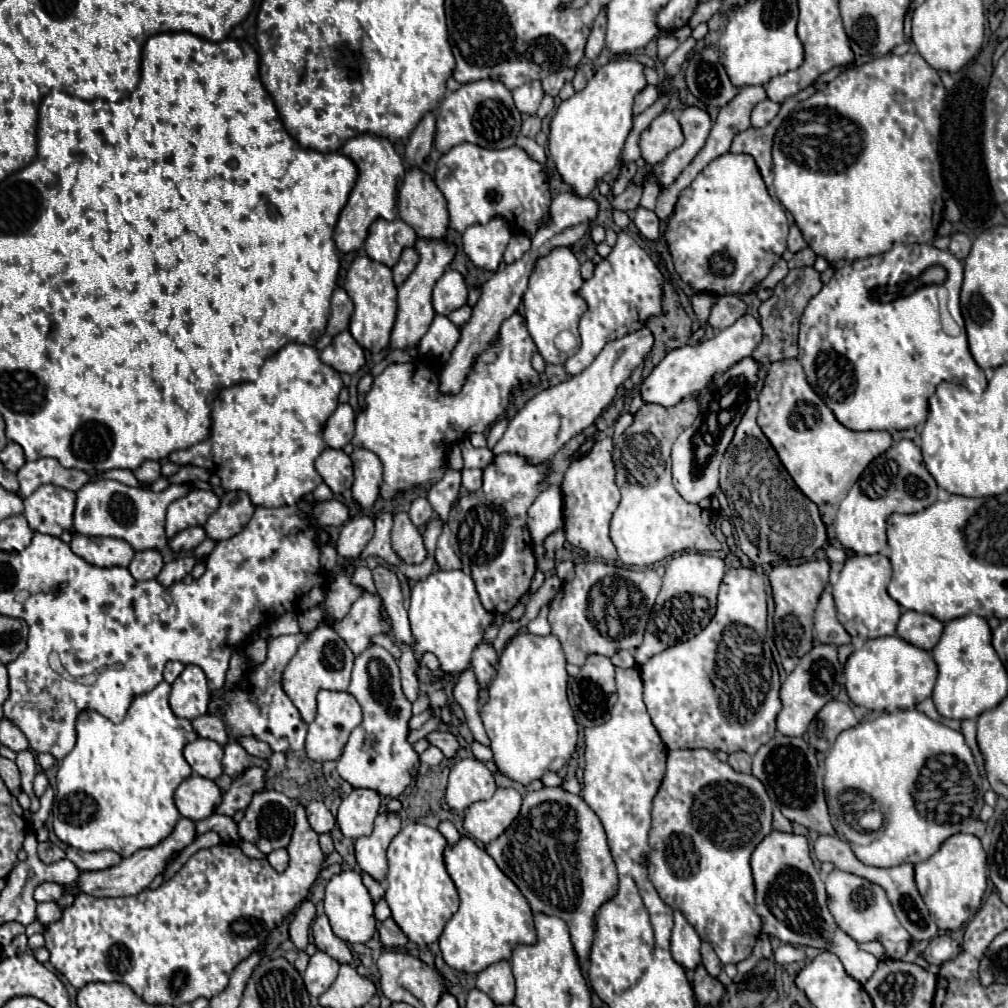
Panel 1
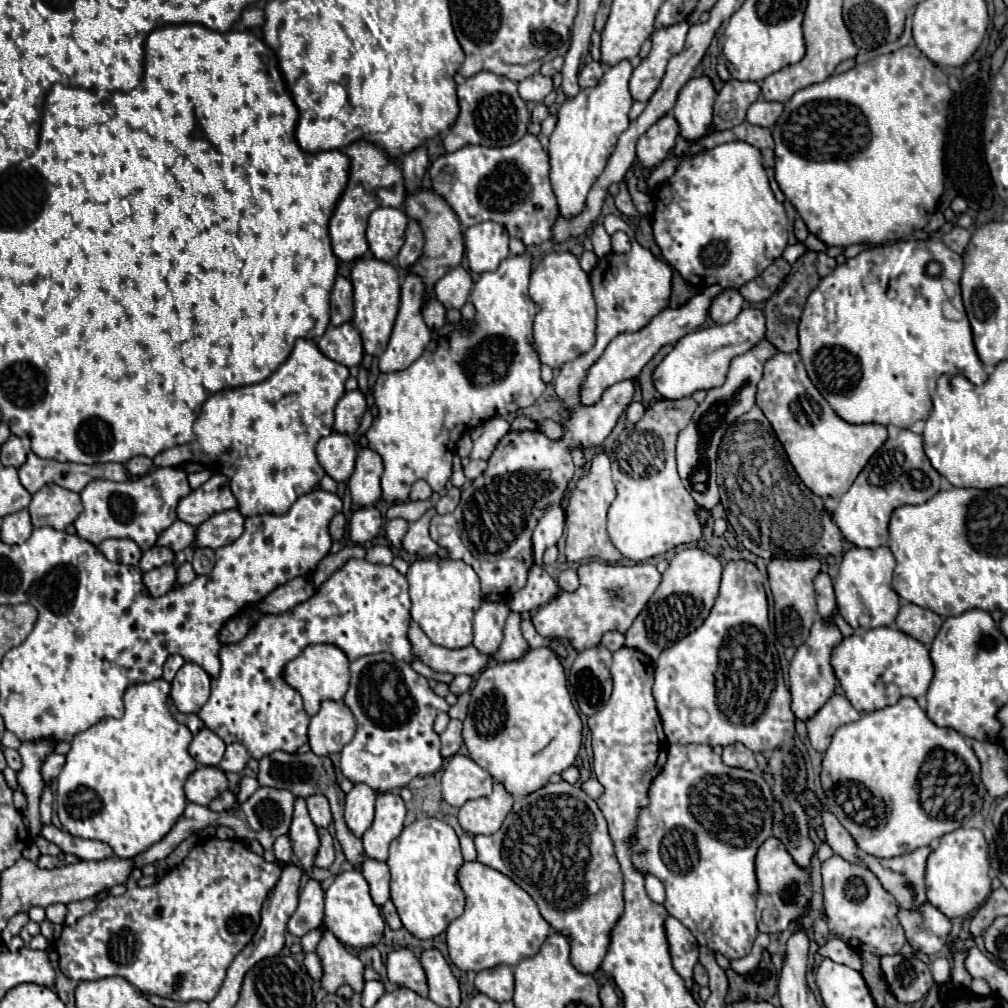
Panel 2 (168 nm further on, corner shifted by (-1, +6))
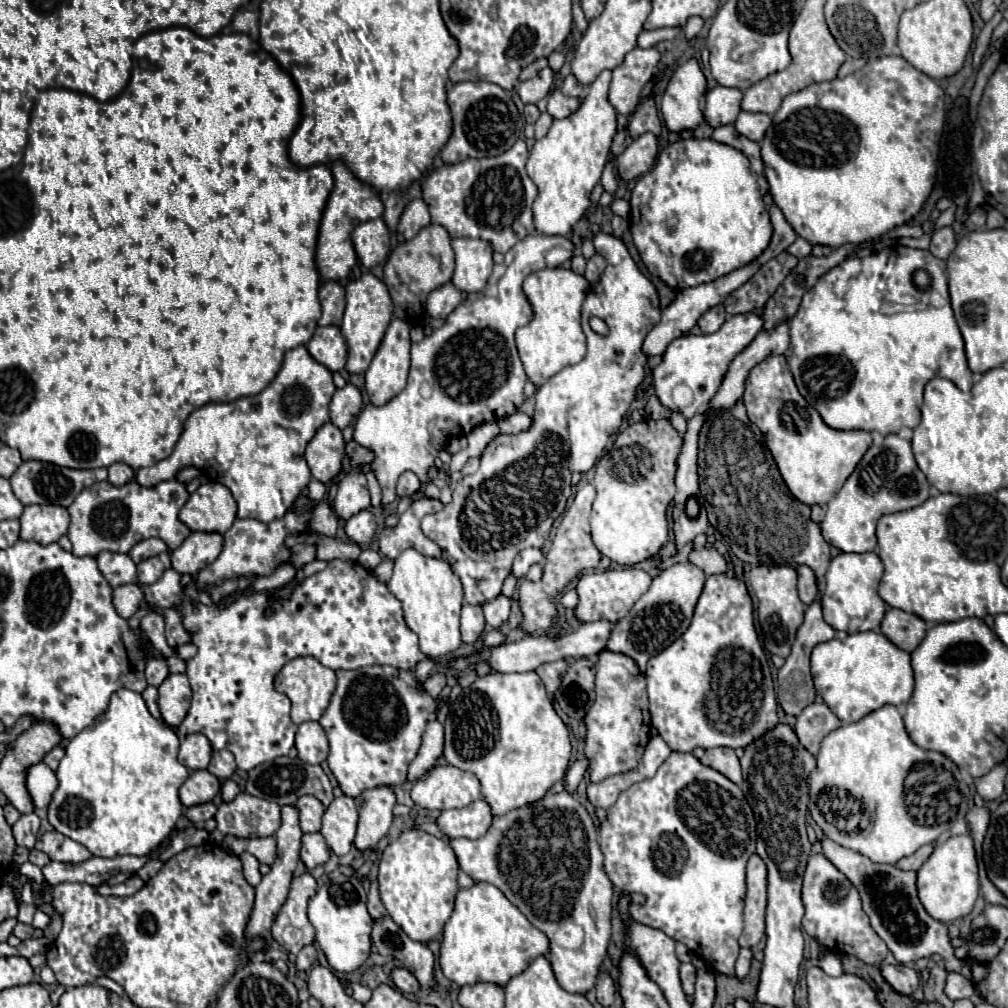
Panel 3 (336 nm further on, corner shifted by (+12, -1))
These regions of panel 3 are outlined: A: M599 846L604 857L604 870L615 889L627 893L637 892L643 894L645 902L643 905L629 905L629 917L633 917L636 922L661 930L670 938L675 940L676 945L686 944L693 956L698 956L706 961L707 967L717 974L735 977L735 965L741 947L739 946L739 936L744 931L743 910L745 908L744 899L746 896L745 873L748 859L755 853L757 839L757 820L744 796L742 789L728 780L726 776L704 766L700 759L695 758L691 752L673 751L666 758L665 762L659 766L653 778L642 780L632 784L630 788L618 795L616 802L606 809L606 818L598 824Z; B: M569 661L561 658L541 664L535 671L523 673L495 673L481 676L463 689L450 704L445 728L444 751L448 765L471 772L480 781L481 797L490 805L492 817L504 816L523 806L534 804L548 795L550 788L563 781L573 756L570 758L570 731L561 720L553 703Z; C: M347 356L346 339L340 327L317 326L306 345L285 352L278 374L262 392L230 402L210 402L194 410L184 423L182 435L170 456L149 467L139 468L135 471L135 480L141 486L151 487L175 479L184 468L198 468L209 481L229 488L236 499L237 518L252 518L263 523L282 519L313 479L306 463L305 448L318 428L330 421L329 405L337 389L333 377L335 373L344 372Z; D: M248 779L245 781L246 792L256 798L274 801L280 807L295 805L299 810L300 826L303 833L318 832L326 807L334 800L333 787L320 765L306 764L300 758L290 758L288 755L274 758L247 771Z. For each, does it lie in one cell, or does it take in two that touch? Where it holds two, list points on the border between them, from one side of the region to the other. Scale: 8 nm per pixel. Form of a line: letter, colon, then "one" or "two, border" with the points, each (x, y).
A: one
B: two, border (535, 671), (544, 686), (547, 697), (552, 703)
C: two, border (305, 345), (304, 347), (307, 351), (333, 374)
D: two, border (295, 804), (302, 795), (310, 794), (325, 807)

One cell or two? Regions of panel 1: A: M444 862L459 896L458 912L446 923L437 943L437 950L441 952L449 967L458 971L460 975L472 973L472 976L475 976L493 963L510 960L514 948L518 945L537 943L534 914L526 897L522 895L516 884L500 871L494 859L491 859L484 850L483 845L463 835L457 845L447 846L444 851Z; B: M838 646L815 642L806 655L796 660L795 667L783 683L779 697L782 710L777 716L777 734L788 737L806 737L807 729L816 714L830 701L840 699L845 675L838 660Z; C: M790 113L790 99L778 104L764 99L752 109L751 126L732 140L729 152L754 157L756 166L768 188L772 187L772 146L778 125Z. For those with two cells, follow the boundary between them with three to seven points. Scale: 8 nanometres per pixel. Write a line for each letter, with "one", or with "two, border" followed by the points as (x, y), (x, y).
A: one
B: one
C: two, border (781, 104), (777, 114), (771, 121), (761, 127), (751, 126)

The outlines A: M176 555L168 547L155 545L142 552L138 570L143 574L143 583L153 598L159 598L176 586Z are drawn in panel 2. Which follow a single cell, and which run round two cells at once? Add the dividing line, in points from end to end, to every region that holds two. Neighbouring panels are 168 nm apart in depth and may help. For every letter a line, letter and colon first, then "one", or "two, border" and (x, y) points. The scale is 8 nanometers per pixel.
A: two, border (174, 562), (166, 562), (151, 570), (142, 572)

